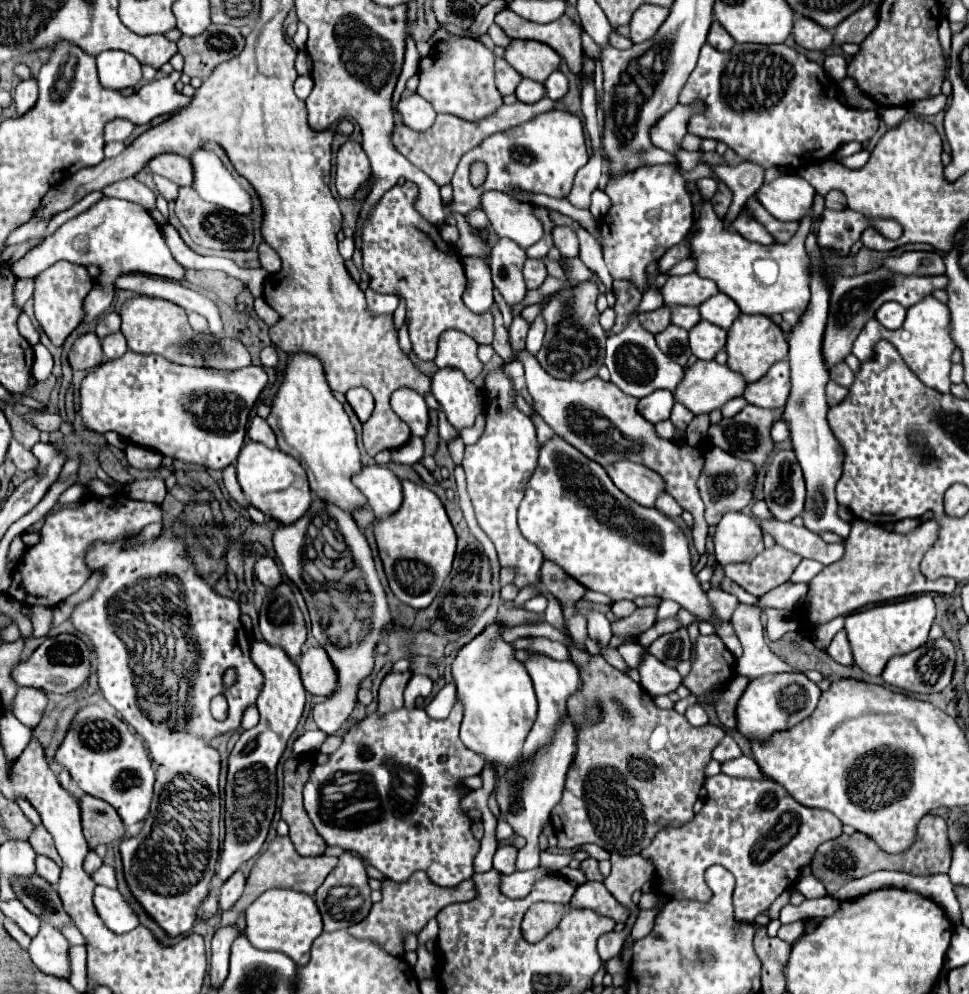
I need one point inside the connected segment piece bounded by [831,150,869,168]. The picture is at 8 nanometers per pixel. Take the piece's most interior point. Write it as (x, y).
(860, 159)

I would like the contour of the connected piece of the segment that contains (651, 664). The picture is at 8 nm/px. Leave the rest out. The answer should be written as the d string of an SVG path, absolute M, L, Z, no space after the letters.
M651 654L645 656L643 664L639 666L639 674L641 674L641 686L651 696L667 696L681 686L681 674L677 670L669 672L669 666L661 664Z

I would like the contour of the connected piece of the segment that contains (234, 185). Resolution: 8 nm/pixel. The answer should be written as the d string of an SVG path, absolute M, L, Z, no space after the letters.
M199 148L193 156L189 156L189 160L195 172L193 188L203 200L245 216L253 212L251 196L231 176L215 152Z

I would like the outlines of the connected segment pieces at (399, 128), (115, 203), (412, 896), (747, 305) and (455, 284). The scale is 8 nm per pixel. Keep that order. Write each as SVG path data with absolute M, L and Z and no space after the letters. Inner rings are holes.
M543 98L535 104L521 104L521 102L515 102L511 106L503 104L495 114L491 114L483 120L477 120L477 122L467 122L453 114L437 114L435 124L431 128L427 128L425 132L417 132L417 130L405 126L403 122L397 122L395 130L391 134L391 140L393 140L393 146L397 152L401 152L409 162L413 162L417 168L421 168L437 186L445 186L451 182L451 176L465 152L479 146L487 136L509 130L517 124L523 124L525 120L531 120L533 116L549 112L553 106L555 106L555 102L549 98Z
M103 196L89 210L85 210L83 214L65 222L39 248L27 252L25 258L15 262L11 266L11 270L19 278L33 278L35 274L49 268L57 260L75 262L81 266L97 264L101 268L101 282L95 286L95 292L91 292L85 298L85 320L83 322L97 318L111 306L113 296L115 296L113 282L121 274L147 274L147 276L159 276L159 278L167 278L167 280L185 278L185 268L181 268L173 260L173 256L161 236L161 228L155 224L155 220L149 216L149 212L135 202L109 198L109 196Z
M415 872L407 882L401 882L401 884L385 880L381 892L383 892L383 900L379 904L373 904L369 916L363 922L359 922L353 928L349 928L349 934L357 936L357 938L371 938L371 940L379 942L393 956L403 956L405 938L409 934L417 936L421 932L421 928L425 928L425 924L433 916L437 916L439 910L443 910L449 904L459 902L459 898L461 898L461 902L469 902L477 894L473 878L461 882L455 888L441 888L441 886L435 886L425 876L425 872Z
M705 202L699 210L699 218L695 220L695 232L691 236L691 258L695 260L695 272L703 278L715 280L719 290L735 300L743 314L783 314L785 310L803 312L805 304L809 304L809 256L805 252L805 238L811 230L813 208L801 218L797 234L787 244L771 244L761 246L737 236L737 232L729 232L723 226L723 220L715 214L711 202ZM759 258L771 258L779 264L779 278L775 284L765 286L753 278L753 262Z
M405 182L403 186L393 186L389 192L383 194L383 198L377 202L375 210L371 212L361 230L361 252L363 252L363 270L369 274L371 282L369 288L381 294L401 294L407 302L407 316L411 320L409 324L409 336L413 344L413 352L421 360L433 360L437 352L437 340L441 332L455 328L465 334L469 334L477 344L491 344L493 342L493 316L491 312L485 312L485 316L473 316L469 308L465 308L461 296L465 292L465 270L461 264L459 254L447 246L439 230L429 224L427 220L421 220L419 212L415 210L415 198L417 198L417 186Z

